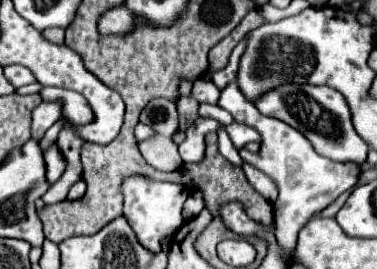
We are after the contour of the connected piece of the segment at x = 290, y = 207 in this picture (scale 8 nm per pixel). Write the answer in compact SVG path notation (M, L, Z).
M233 81L221 91L219 107L229 111L237 123L243 123L247 127L253 127L261 135L261 145L257 153L251 153L246 148L241 149L239 154L242 159L267 173L279 187L279 199L273 203L275 209L275 223L277 223L277 241L279 245L289 253L295 249L297 233L299 229L315 215L319 209L329 207L341 193L357 185L359 179L359 165L353 163L335 163L325 157L321 157L313 145L293 127L287 123L261 115L253 103L241 93L239 85Z

